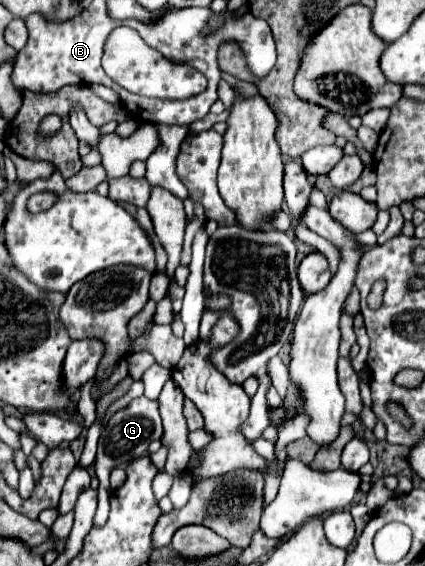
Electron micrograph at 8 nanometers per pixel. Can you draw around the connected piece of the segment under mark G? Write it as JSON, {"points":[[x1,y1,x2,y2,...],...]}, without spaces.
{"points":[[145,396,135,398,129,402,127,408,115,412,107,424,107,428,103,428,101,438,99,438,99,448,97,448,97,460,95,460,95,474,99,478,99,508,97,514,93,518,93,526,103,526,107,522,107,512,109,512,109,496,111,496,111,486,109,486,109,474,113,468,129,464,131,460,147,454,147,448,153,440,159,440,163,434,163,426,161,426,161,416,159,416,159,404,155,400,149,400]]}

